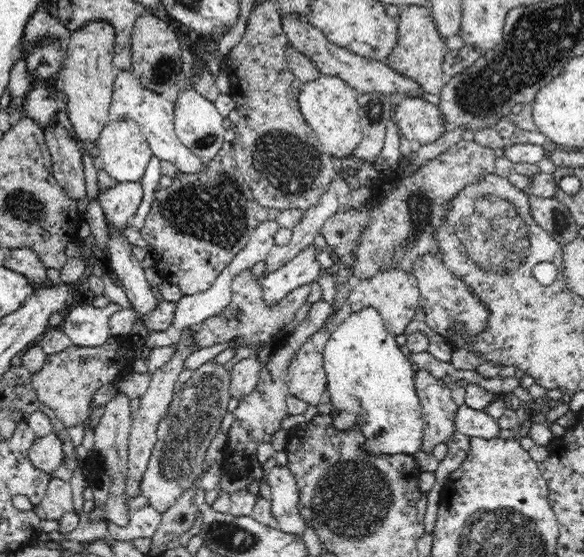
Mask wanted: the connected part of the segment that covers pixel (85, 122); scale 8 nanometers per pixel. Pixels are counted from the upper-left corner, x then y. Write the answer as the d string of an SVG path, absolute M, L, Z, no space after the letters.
M91 21L71 32L65 42L66 57L59 73L61 90L66 100L65 109L77 140L81 146L89 149L111 122L109 107L116 78L114 29L104 21Z

